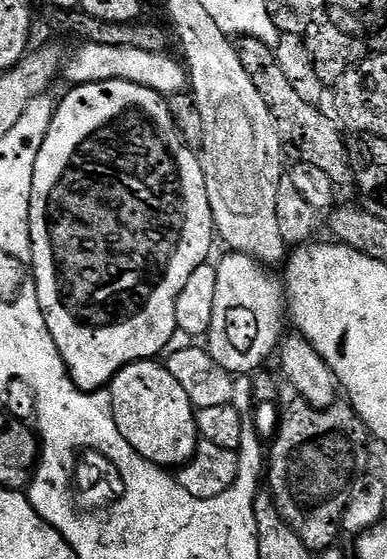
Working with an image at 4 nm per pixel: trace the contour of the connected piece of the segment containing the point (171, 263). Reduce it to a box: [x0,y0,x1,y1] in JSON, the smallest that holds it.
[30,79,216,392]

